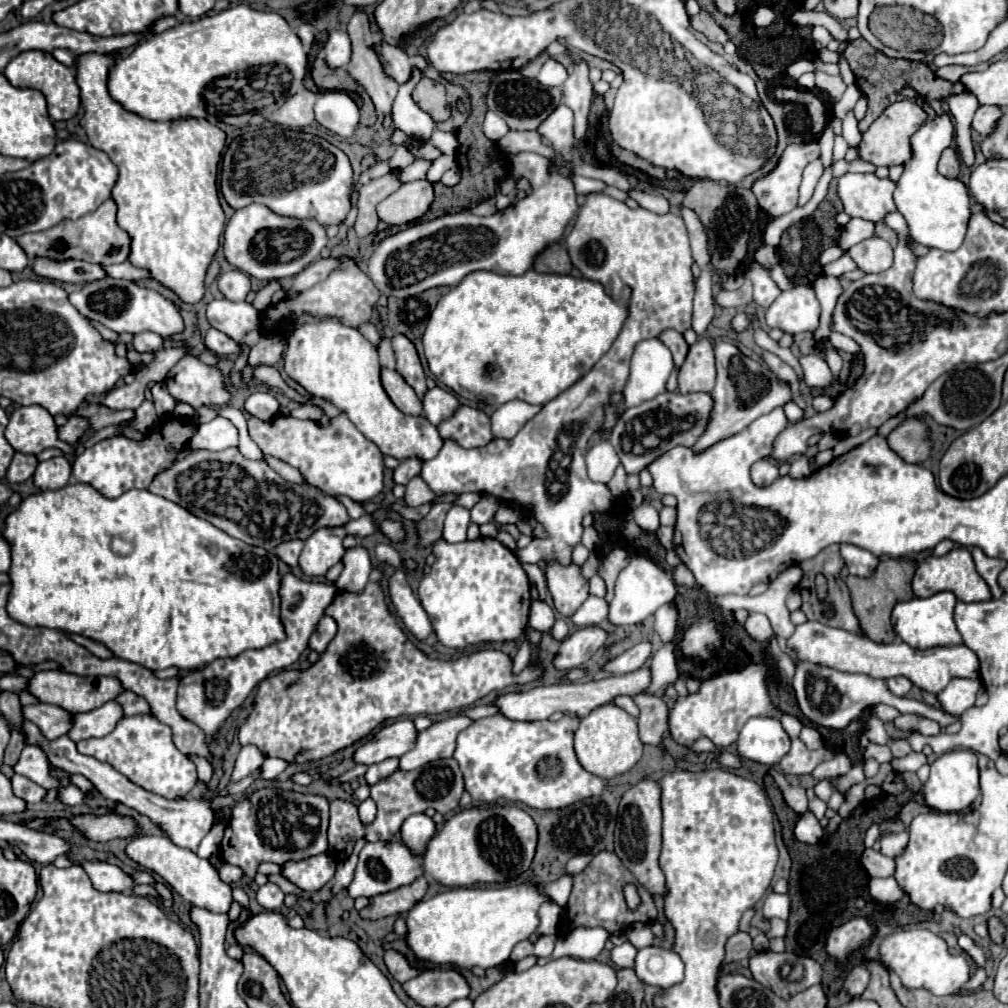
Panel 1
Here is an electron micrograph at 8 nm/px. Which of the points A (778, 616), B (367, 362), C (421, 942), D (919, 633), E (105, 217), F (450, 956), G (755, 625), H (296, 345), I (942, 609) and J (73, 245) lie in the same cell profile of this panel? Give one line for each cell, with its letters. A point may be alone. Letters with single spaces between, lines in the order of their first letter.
A
B H
C F
D I
E J
G

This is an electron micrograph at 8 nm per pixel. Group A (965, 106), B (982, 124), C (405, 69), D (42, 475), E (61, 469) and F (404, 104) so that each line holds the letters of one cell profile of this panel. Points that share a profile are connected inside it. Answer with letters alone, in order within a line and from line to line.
A
B
C
D E
F

